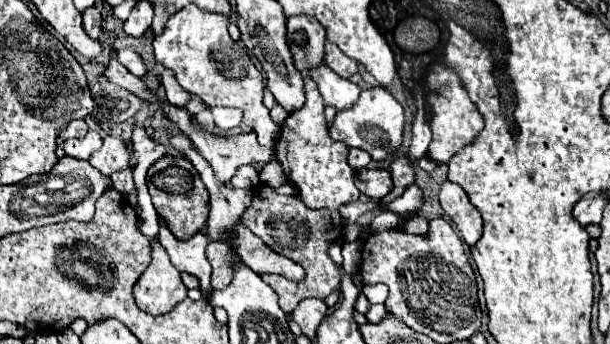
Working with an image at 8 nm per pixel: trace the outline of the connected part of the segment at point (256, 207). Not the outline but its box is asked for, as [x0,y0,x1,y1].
[242,183,344,313]

